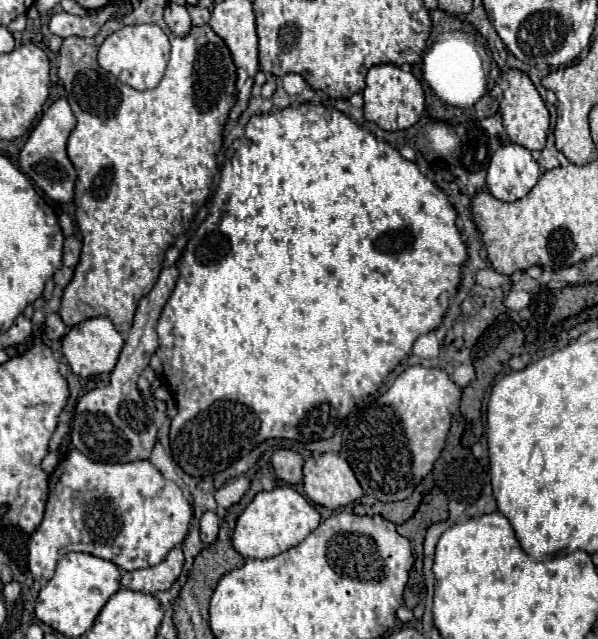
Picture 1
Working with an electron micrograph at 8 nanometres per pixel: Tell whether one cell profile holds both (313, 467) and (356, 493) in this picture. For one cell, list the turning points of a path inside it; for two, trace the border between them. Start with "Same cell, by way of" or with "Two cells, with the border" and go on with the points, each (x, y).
Same cell, by way of (334, 484)

